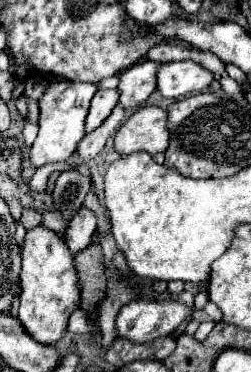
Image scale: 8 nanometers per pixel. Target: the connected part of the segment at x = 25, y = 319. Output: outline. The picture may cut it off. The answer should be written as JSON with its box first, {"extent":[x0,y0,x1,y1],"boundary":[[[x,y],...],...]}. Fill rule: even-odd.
{"extent":[19,227,81,345],"boundary":[[[35,227],[27,231],[25,245],[21,249],[23,269],[21,269],[21,307],[19,321],[29,331],[29,335],[41,345],[55,345],[67,333],[67,321],[71,313],[79,307],[81,287],[73,265],[73,255],[63,237],[57,233]]]}

